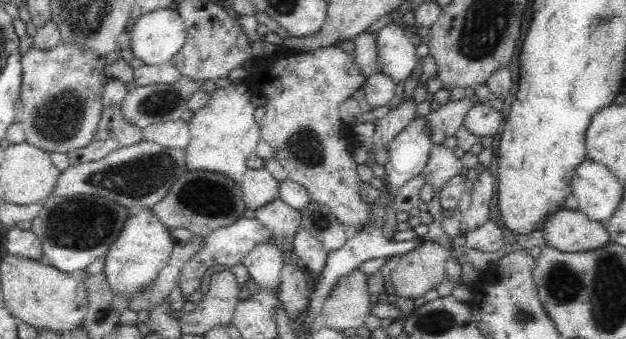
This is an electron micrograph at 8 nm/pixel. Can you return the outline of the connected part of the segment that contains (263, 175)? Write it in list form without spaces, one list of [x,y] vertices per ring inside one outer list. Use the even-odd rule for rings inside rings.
[[[265,166],[248,169],[240,181],[244,205],[250,210],[258,210],[260,206],[279,198],[279,181],[272,177]]]

